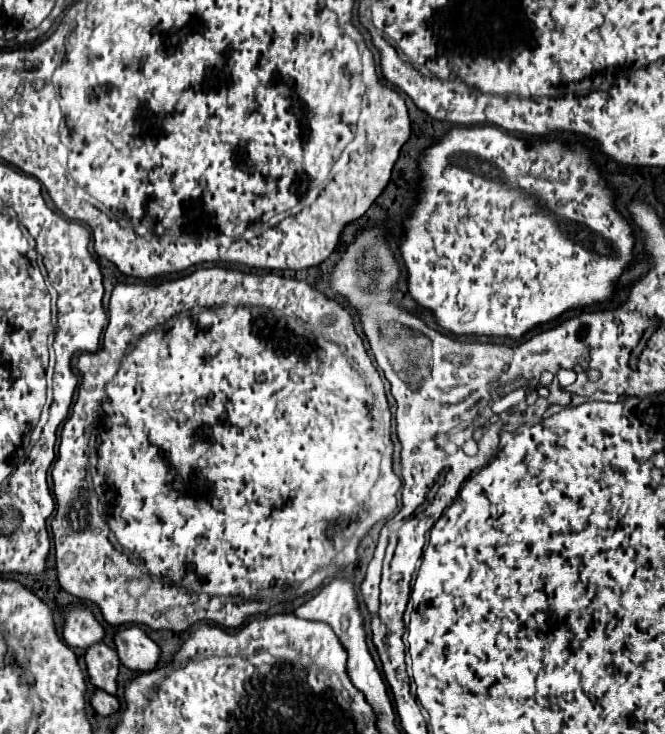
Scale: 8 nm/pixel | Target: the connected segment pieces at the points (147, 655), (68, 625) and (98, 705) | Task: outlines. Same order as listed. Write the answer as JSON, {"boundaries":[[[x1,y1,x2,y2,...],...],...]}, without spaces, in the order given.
{"boundaries":[[[129,626,117,632,115,648,117,648,121,662,133,672,155,670,159,656,161,656,159,646,139,626]],[[81,608,81,610,71,610,67,614,63,638,69,646,87,650,89,646,99,644,105,638,105,630,89,610]],[[97,690,97,692,93,694,93,698,91,698,91,706,95,708,97,714,101,714,101,716,111,716,111,714,115,714,115,712,119,710,119,700,117,700,115,696,103,692,103,690]]]}

